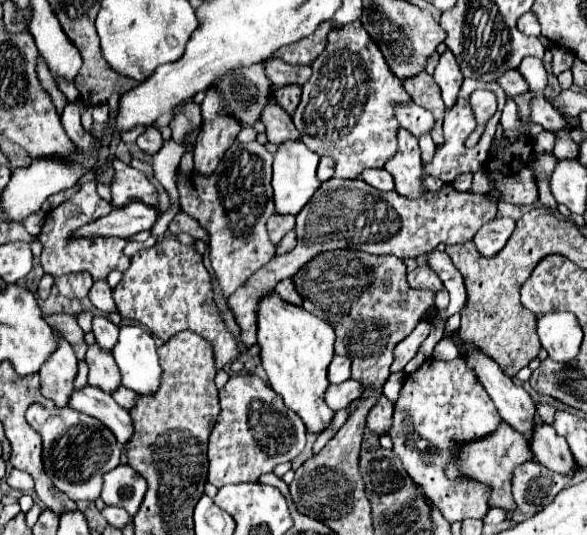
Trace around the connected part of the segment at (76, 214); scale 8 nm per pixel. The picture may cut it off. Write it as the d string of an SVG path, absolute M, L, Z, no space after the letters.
M95 182L83 184L75 196L71 196L61 206L53 208L45 216L45 224L43 224L43 230L39 234L39 240L43 244L41 264L43 264L45 272L57 278L57 276L65 276L65 274L71 274L71 272L83 272L85 270L93 276L93 280L105 280L107 274L113 272L113 270L125 272L129 268L129 258L123 254L127 240L123 240L123 238L85 238L85 240L69 242L73 230L109 214L111 208L115 208L115 206L99 198Z

